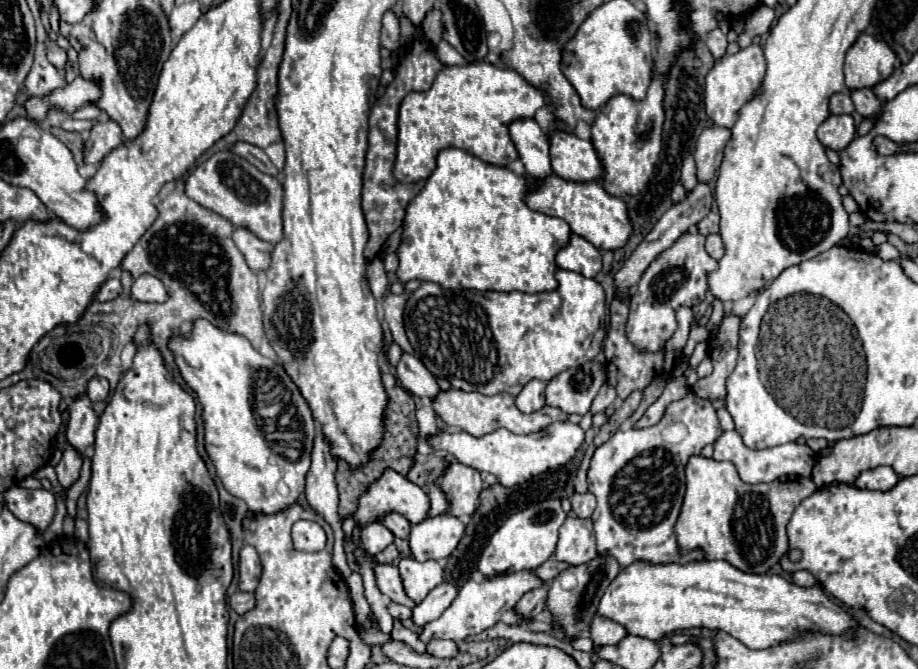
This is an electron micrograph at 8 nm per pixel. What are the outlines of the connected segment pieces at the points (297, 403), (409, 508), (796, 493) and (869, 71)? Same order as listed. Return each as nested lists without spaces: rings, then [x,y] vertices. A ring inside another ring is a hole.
[[[198,318],[192,324],[188,336],[172,336],[168,340],[168,350],[174,354],[180,376],[196,392],[198,402],[202,404],[204,446],[224,488],[242,498],[254,514],[272,514],[288,508],[288,504],[294,504],[304,492],[304,476],[308,472],[312,436],[316,434],[316,428],[308,402],[282,364],[264,358],[244,336],[226,332],[204,318]],[[256,468],[266,482],[256,482]]]
[[[386,468],[382,472],[382,476],[378,480],[374,480],[358,498],[358,510],[356,510],[356,522],[358,524],[372,524],[378,516],[382,516],[384,512],[398,512],[402,514],[408,522],[412,524],[418,524],[420,520],[426,520],[428,518],[428,496],[426,492],[412,484],[410,480],[406,480],[402,474]]]
[[[692,456],[686,464],[686,496],[676,522],[680,552],[702,548],[708,560],[728,560],[744,572],[764,574],[788,550],[786,524],[794,508],[814,490],[816,486],[810,478],[752,486],[740,480],[732,462]]]
[[[862,32],[846,52],[846,86],[850,90],[872,88],[872,84],[890,76],[892,68],[896,68],[896,54],[892,48],[884,40],[876,40],[872,34]]]

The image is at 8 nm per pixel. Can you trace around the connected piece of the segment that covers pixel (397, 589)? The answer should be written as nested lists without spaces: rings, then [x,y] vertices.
[[[372,562],[374,568],[374,576],[376,576],[376,584],[380,588],[380,592],[384,596],[388,596],[392,602],[404,604],[408,608],[414,606],[412,600],[408,600],[408,596],[404,594],[404,588],[400,584],[400,572],[394,564],[380,564],[380,562]]]

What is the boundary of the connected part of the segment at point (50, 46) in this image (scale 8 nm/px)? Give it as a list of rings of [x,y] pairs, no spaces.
[[[46,42],[46,56],[48,56],[48,62],[52,66],[56,66],[58,70],[62,70],[66,66],[66,52],[56,44],[56,42]]]

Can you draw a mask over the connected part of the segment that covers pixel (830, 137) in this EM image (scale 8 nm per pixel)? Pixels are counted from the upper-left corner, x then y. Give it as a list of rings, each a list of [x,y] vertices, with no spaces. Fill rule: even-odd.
[[[830,114],[818,128],[818,140],[832,150],[846,148],[854,136],[856,126],[850,114]]]

